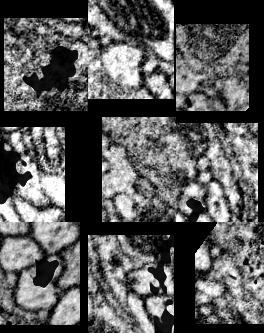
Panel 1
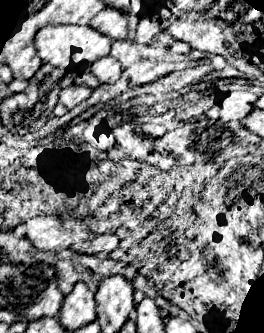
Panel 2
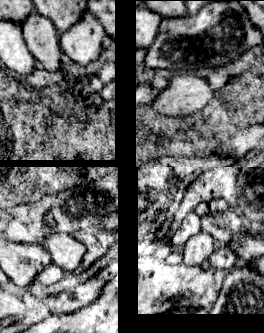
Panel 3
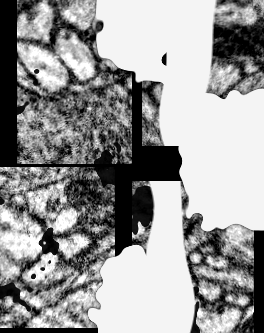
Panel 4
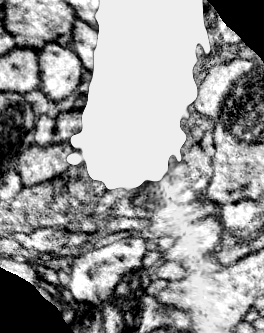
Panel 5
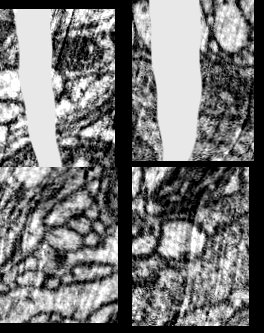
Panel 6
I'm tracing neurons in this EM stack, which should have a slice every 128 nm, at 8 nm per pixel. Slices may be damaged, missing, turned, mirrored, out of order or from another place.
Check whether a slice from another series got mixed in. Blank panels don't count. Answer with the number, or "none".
none

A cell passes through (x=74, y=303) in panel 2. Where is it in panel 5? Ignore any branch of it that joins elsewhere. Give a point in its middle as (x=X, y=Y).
(x=18, y=72)

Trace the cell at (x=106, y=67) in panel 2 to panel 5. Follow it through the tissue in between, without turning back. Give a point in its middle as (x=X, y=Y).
(x=171, y=271)

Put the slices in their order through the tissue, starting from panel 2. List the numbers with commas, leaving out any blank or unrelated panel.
2, 6, 1, 3, 4, 5

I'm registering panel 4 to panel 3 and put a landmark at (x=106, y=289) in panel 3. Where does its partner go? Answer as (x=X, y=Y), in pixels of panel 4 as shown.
(x=88, y=275)

